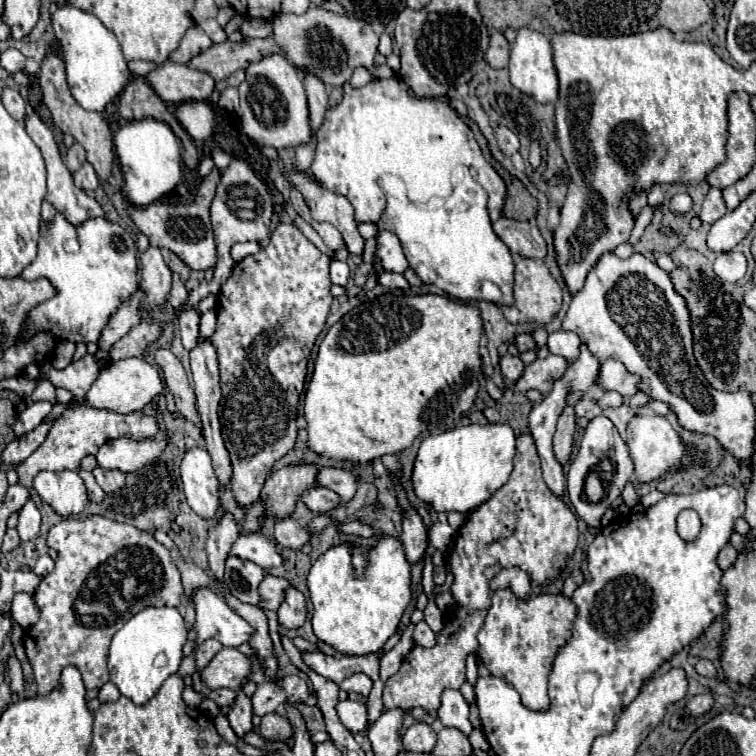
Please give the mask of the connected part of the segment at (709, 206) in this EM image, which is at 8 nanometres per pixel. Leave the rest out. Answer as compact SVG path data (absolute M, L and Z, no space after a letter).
M710 187L704 203L702 203L702 211L700 211L700 219L702 223L714 223L718 221L720 217L724 217L728 213L726 205L724 205L724 199L722 199L722 191L716 189L716 187Z

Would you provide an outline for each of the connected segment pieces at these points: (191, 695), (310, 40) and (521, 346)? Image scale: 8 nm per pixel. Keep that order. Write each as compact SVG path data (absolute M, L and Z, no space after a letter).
M185 687L182 698L189 707L198 706L205 698L202 694L197 693L192 687Z
M312 7L304 15L278 15L272 21L272 27L274 39L284 47L284 51L288 51L288 59L292 63L300 63L300 67L312 67L312 71L316 71L316 75L320 75L328 85L342 85L350 79L356 67L372 69L374 65L378 35L364 21Z
M522 333L522 335L516 335L516 337L514 337L514 345L516 345L516 349L518 349L520 353L524 353L524 351L534 349L534 339L532 339L532 335Z

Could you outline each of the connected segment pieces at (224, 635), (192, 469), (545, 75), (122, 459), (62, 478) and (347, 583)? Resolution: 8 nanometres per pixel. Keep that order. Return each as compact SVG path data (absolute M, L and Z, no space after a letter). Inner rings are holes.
M198 589L194 593L196 607L196 647L206 639L216 639L224 647L240 647L248 643L254 629L236 611L232 611L224 599L210 589Z
M194 447L186 451L180 465L186 501L202 519L214 519L220 509L220 483L214 473L212 459L206 449Z
M518 29L518 37L510 51L510 81L516 89L524 91L538 103L556 103L558 101L558 75L552 59L550 39L534 29Z
M158 437L148 443L136 443L132 439L114 439L96 453L98 467L118 469L122 473L134 473L144 465L158 459L168 447L170 437Z
M40 471L32 487L60 517L80 515L88 505L84 481L76 471Z
M380 535L374 545L378 547L372 551L362 577L356 575L352 565L352 543L330 547L318 557L308 573L308 589L314 603L314 633L344 655L368 655L384 647L384 643L396 633L400 617L412 599L410 563L406 561L400 539Z

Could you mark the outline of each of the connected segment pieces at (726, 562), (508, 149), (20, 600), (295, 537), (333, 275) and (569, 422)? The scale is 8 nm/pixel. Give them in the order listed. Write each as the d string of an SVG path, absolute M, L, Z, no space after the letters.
M727 543L726 546L720 551L718 554L718 565L719 567L725 571L729 567L731 567L737 559L737 551L734 547Z
M500 125L500 127L494 129L494 133L496 133L496 139L498 139L498 147L500 147L500 151L504 151L504 155L514 155L520 149L518 137L508 127Z
M16 593L12 599L12 619L22 627L28 629L38 621L38 607L34 603L32 593Z
M292 517L276 521L274 537L282 547L288 547L292 551L302 549L310 541L310 535L306 533L306 529L298 521L294 521Z
M332 261L330 265L330 279L334 285L346 285L348 281L348 265L342 261Z
M566 407L564 413L558 419L558 427L554 433L554 457L560 465L566 465L572 453L572 437L574 437L574 429L576 429L576 417L574 417L574 407Z

